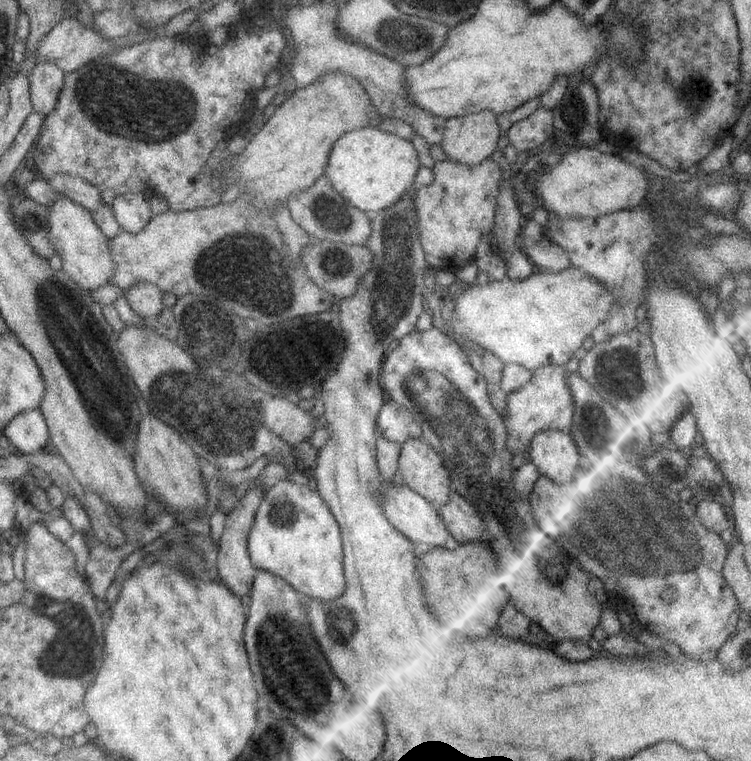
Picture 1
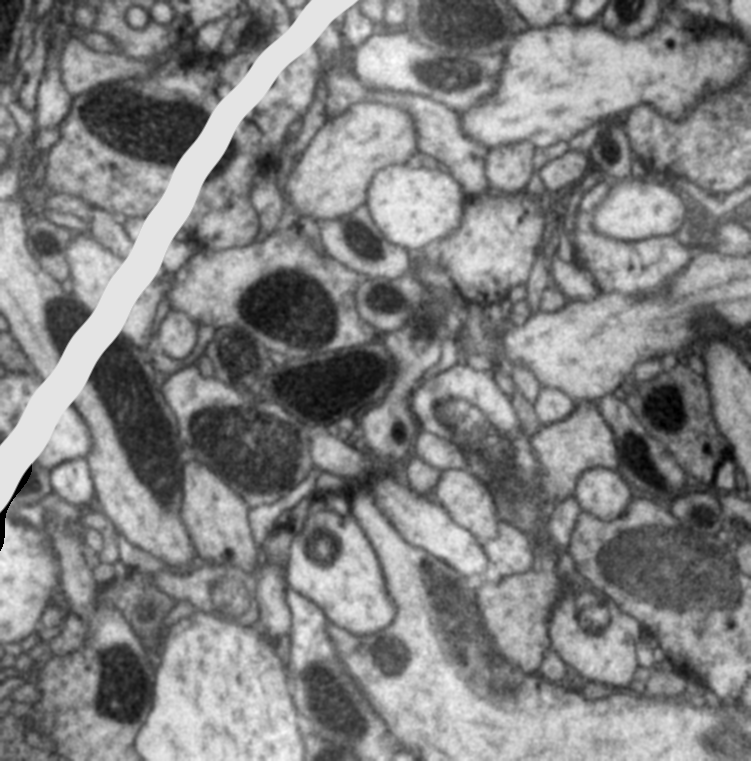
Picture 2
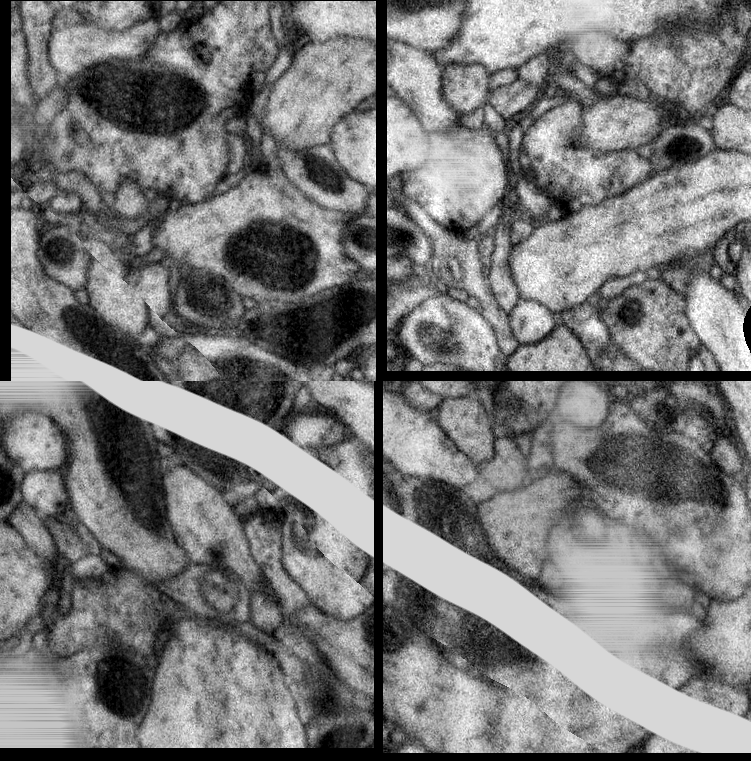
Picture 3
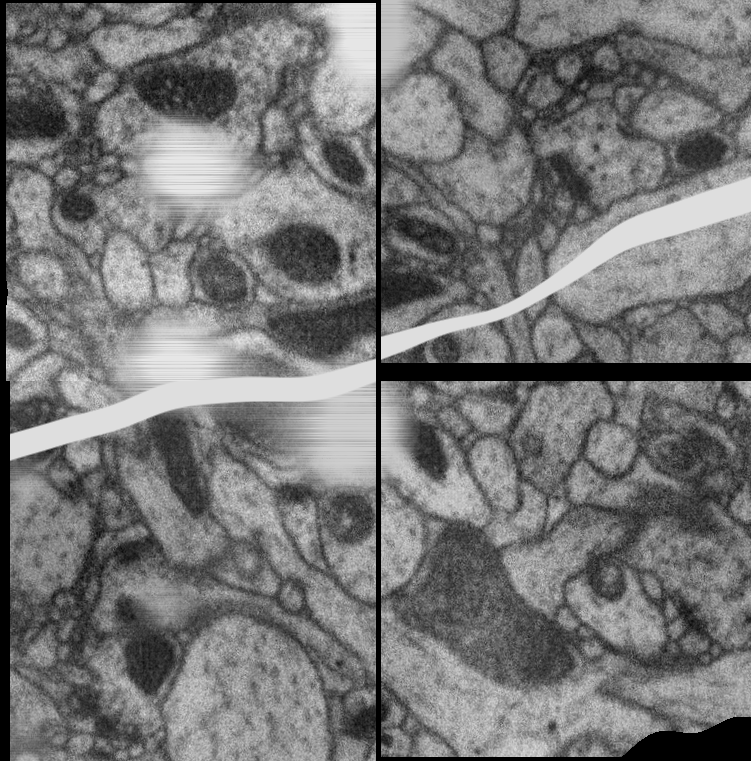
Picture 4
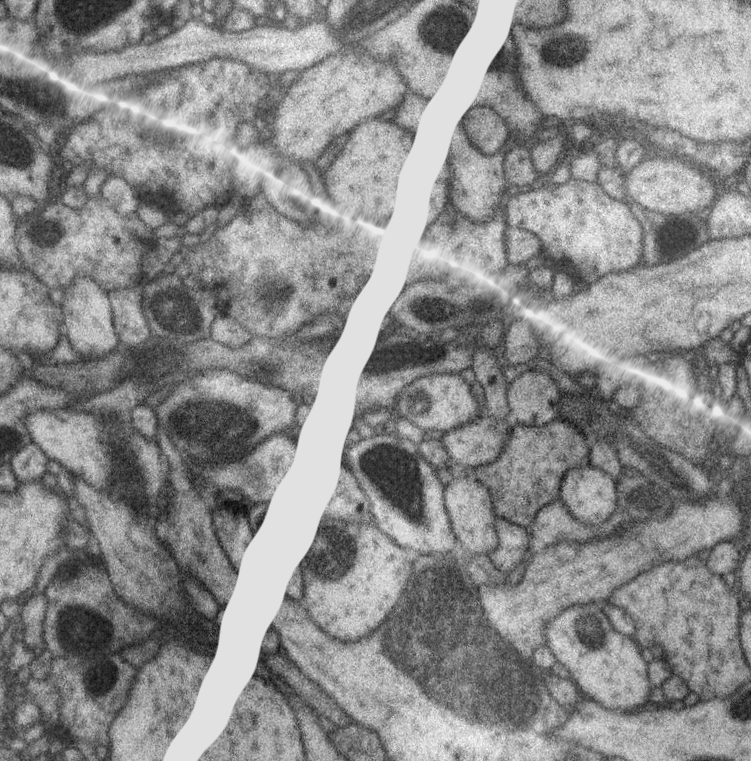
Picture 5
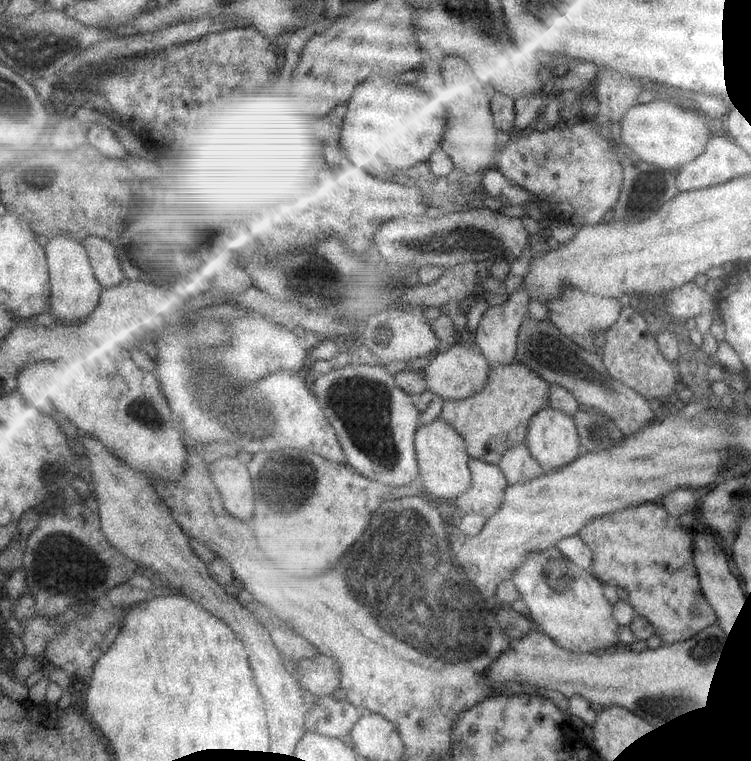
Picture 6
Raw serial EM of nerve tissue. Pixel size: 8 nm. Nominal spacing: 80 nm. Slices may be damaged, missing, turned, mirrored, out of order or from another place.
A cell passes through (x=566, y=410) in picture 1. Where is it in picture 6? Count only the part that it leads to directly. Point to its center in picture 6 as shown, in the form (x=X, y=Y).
(x=498, y=419)

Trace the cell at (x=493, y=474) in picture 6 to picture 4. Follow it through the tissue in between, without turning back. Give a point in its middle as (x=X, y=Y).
(x=530, y=519)

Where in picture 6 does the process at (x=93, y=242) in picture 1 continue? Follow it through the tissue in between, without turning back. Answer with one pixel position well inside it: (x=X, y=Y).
(x=75, y=292)

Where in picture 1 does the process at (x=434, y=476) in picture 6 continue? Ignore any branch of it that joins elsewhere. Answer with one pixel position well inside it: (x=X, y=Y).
(x=420, y=467)

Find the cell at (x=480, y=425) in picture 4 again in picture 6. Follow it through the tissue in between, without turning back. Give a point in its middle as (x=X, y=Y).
(x=461, y=371)

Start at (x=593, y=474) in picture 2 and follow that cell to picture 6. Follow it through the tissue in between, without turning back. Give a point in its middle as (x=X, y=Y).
(x=552, y=436)

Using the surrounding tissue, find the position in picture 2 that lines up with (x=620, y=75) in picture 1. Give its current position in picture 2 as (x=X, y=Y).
(x=657, y=107)

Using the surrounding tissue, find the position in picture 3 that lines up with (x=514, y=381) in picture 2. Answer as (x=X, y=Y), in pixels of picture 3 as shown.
(x=494, y=304)

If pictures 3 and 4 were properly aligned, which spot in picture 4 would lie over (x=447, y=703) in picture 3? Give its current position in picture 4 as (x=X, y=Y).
(x=460, y=688)

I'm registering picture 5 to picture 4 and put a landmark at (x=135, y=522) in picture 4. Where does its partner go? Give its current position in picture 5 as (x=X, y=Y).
(x=82, y=536)

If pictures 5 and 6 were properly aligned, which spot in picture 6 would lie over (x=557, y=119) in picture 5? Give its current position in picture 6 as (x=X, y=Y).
(x=544, y=62)

